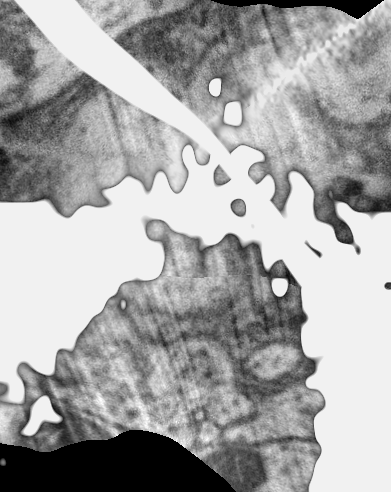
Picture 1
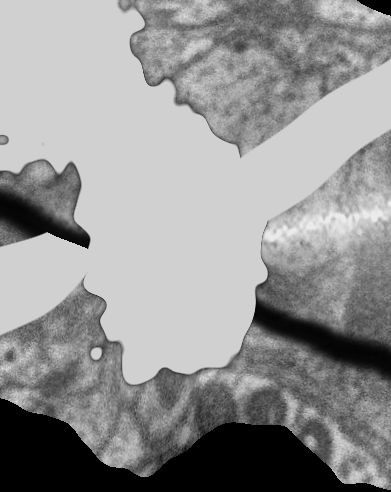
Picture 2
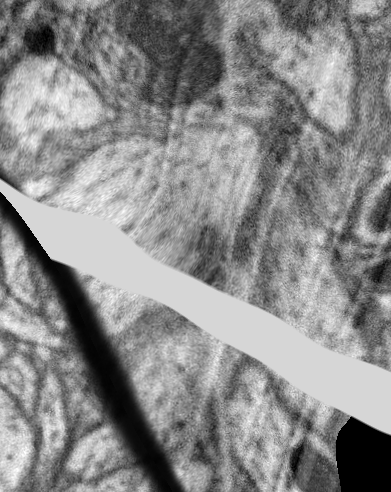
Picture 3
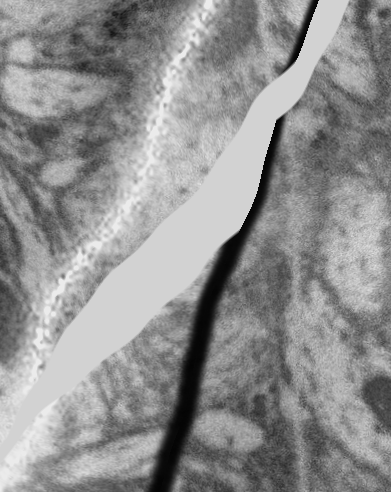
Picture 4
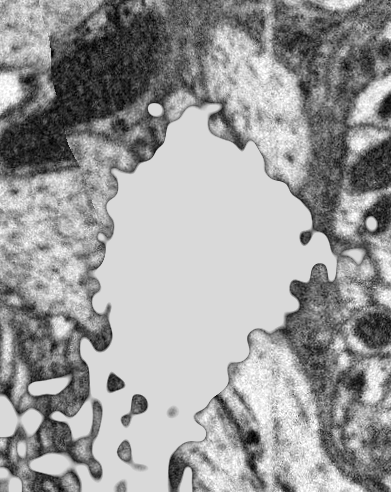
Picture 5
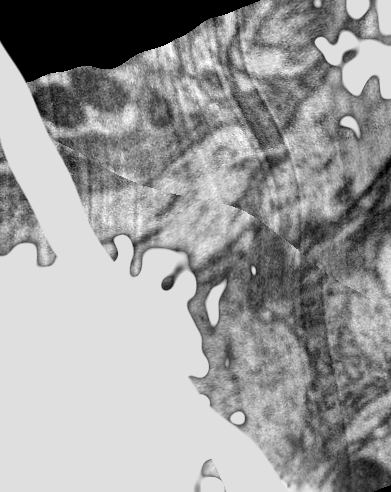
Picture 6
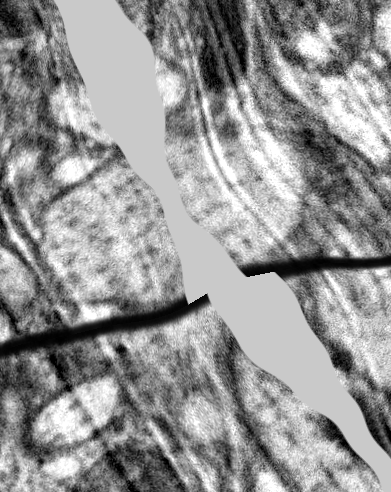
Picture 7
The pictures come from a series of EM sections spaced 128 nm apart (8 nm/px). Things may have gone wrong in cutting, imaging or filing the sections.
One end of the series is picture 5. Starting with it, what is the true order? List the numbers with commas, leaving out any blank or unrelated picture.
5, 6, 2, 4, 3, 7, 1

